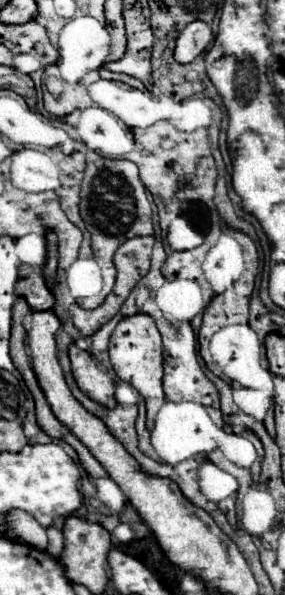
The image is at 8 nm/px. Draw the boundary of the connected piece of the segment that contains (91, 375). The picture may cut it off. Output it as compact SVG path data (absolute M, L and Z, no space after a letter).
M74 344L70 346L72 374L80 390L90 396L94 402L100 402L106 408L114 408L118 402L114 398L114 380L92 360L86 352L80 352Z

